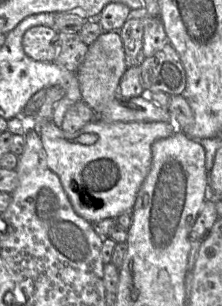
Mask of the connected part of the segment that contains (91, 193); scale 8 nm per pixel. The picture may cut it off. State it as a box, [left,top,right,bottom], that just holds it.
[39,117,176,222]

